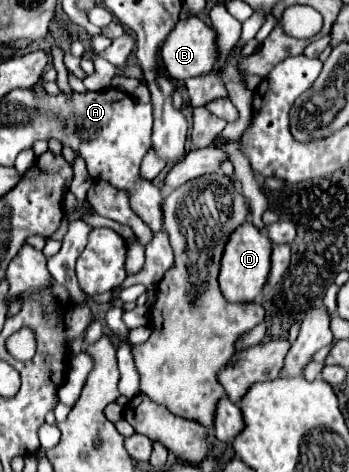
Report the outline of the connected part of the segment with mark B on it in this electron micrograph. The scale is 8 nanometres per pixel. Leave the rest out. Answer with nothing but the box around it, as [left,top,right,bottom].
[160,16,218,82]

